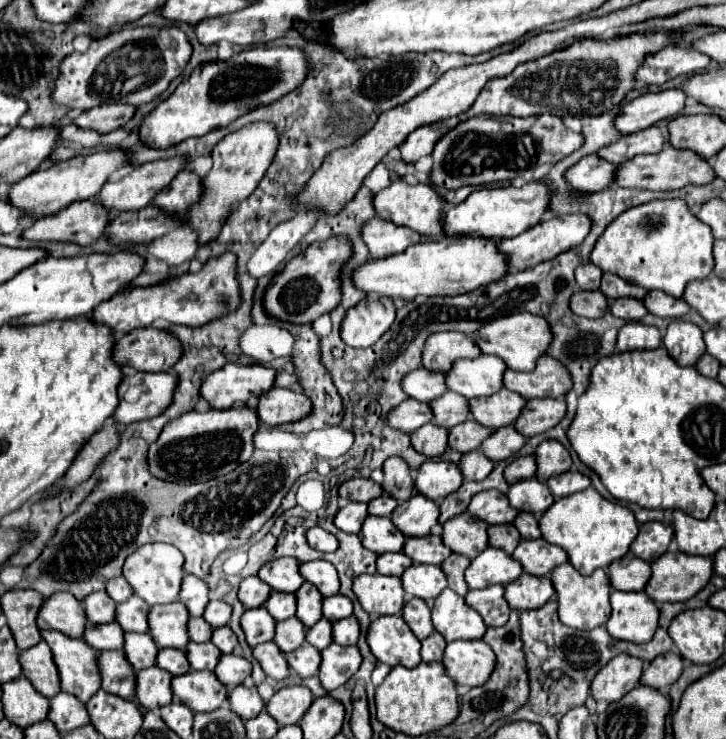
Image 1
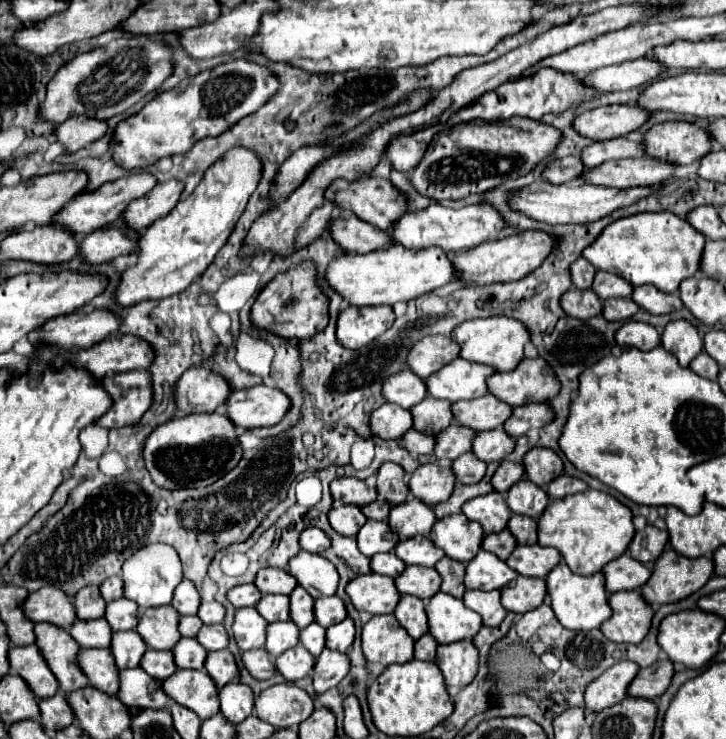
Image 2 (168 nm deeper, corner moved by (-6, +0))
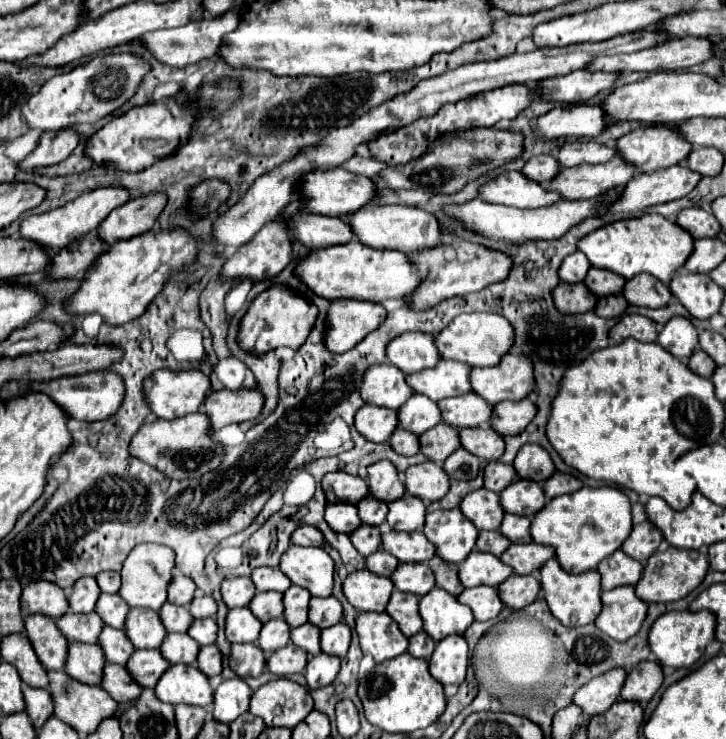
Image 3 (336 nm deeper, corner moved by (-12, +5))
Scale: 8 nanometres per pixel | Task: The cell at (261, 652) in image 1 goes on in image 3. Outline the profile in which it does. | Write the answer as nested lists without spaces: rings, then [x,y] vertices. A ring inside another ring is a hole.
[[[232,644],[230,646],[230,668],[240,676],[260,676],[264,672],[266,656],[256,644]]]

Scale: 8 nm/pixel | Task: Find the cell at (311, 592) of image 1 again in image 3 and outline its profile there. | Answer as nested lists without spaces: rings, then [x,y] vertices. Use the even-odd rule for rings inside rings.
[[[290,586],[284,592],[284,620],[288,622],[288,626],[296,628],[308,622],[308,602],[310,596],[300,586]]]

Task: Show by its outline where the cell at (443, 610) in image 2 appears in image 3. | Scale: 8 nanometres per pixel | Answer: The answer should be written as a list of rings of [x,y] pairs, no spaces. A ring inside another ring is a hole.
[[[432,588],[420,598],[418,612],[422,618],[422,630],[434,642],[450,634],[462,634],[474,622],[468,606],[456,602],[456,596],[440,588]]]

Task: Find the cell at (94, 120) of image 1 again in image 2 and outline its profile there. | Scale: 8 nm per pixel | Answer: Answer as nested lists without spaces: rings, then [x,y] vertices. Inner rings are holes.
[[[88,115],[66,119],[66,123],[56,127],[56,137],[66,145],[68,153],[74,153],[86,147],[92,141],[98,141],[108,131],[106,119],[94,119]]]

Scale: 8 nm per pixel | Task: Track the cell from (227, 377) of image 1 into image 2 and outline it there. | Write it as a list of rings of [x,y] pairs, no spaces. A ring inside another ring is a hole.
[[[194,367],[176,383],[176,405],[182,415],[214,413],[226,403],[232,387],[226,377],[206,367]]]

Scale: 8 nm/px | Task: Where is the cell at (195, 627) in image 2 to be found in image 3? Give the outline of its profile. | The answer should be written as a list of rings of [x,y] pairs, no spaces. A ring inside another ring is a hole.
[[[164,602],[164,606],[160,608],[160,620],[166,628],[166,632],[186,632],[188,626],[192,624],[192,616],[188,614],[188,608],[184,606],[176,606],[170,602]]]

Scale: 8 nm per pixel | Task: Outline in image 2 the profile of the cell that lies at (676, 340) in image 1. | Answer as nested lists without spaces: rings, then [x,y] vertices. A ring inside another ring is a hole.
[[[670,321],[662,333],[662,347],[670,351],[682,367],[688,367],[690,361],[702,351],[704,341],[698,329],[688,321]]]

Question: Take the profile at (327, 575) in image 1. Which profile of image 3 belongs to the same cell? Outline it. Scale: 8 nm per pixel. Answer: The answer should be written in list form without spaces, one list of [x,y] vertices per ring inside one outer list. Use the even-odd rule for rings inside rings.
[[[290,546],[280,558],[280,570],[312,596],[326,598],[332,594],[334,562],[322,548]]]

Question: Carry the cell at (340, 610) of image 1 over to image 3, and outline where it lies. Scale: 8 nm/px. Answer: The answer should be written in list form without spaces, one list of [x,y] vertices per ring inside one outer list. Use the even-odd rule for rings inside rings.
[[[334,596],[328,598],[312,598],[308,606],[308,622],[318,626],[320,630],[330,628],[342,620],[342,606]]]

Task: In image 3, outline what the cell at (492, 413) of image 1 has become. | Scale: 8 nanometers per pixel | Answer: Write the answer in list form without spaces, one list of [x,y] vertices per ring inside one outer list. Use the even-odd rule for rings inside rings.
[[[464,394],[456,398],[444,398],[438,402],[442,422],[454,428],[474,428],[488,426],[488,418],[492,416],[492,404],[484,402],[478,394]]]

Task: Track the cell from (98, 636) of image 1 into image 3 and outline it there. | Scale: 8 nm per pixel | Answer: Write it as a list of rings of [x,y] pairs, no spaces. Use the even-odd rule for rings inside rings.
[[[66,612],[64,618],[60,618],[56,622],[56,626],[68,642],[94,644],[96,634],[100,634],[100,626],[104,626],[104,622],[100,622],[100,618],[96,618],[96,612],[90,612],[90,614]]]

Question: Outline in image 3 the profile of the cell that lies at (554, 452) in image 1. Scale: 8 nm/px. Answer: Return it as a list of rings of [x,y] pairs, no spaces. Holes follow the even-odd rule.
[[[524,444],[514,458],[514,468],[518,476],[538,484],[554,474],[554,462],[540,444]]]

